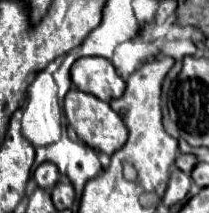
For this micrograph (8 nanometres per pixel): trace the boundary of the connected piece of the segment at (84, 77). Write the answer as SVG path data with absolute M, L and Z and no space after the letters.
M81 57L71 67L71 81L79 91L91 93L103 101L121 97L125 81L117 75L109 59L103 57Z

